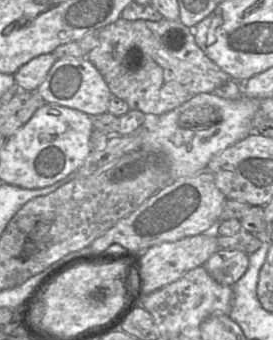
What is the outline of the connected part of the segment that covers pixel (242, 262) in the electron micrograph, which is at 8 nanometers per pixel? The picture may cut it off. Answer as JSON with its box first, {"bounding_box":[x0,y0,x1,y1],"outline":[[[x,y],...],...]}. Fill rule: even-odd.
{"bounding_box":[202,248,248,286],"outline":[[[219,248],[202,266],[218,283],[232,286],[246,272],[248,262],[247,253]]]}

